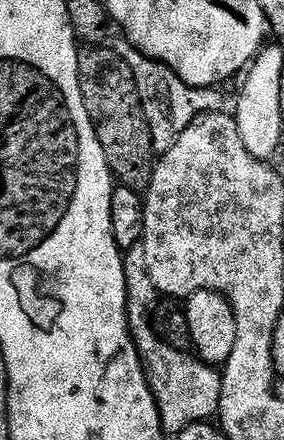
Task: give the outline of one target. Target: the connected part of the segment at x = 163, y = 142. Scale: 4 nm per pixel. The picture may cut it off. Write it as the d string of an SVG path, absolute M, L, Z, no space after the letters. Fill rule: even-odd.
M126 40L117 42L113 46L115 53L121 56L121 60L125 60L125 64L129 64L129 68L133 70L133 80L137 80L137 92L141 96L143 111L151 129L156 155L161 156L169 148L173 148L181 132L185 132L185 128L189 128L189 124L193 124L197 116L218 114L224 109L223 98L218 94L218 89L185 84L185 80L181 80L181 76L177 76L177 72L173 72L173 68L169 68L164 62L143 55Z

